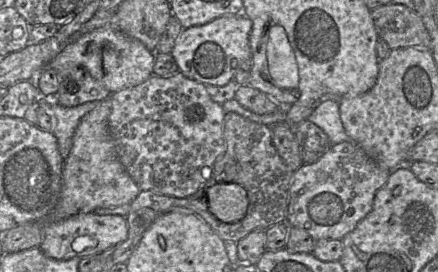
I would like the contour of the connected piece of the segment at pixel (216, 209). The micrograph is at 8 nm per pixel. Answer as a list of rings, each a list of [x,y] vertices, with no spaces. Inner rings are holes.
[[[217,183],[208,188],[210,212],[220,221],[228,224],[242,220],[249,206],[246,190],[236,183]]]

